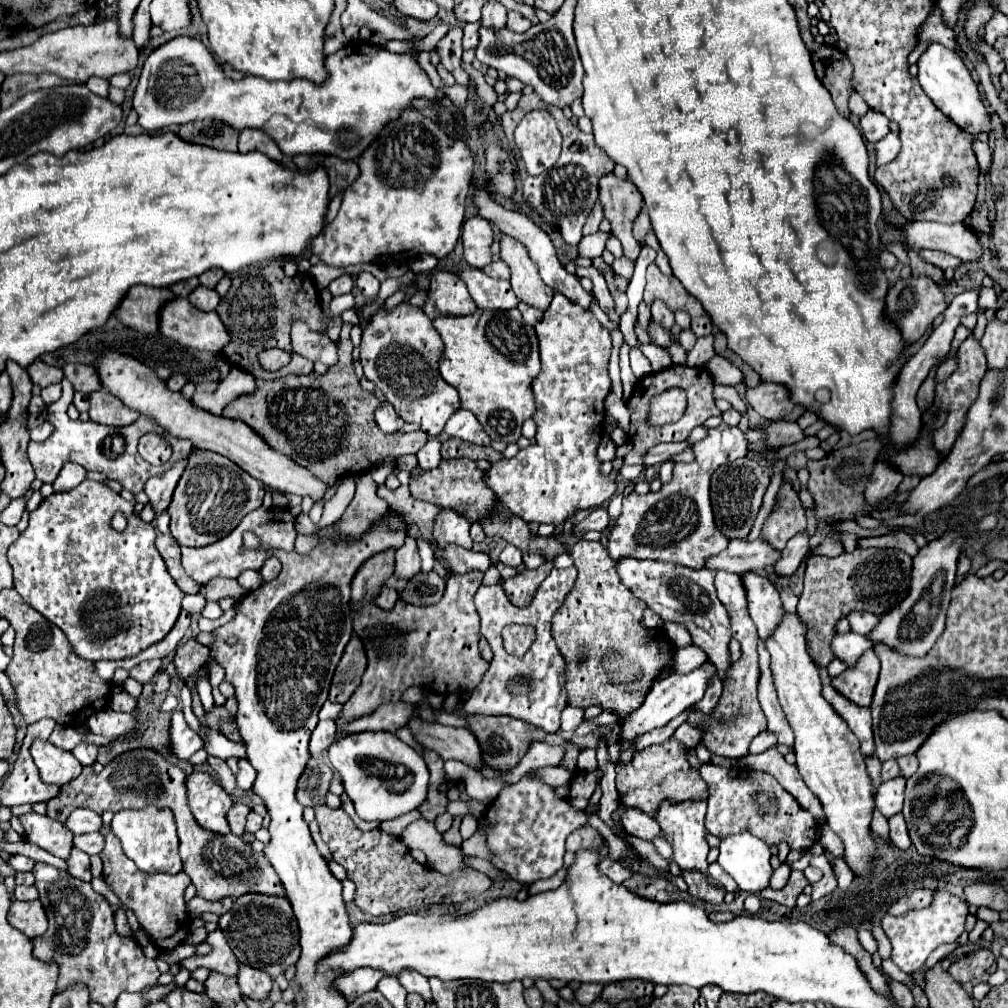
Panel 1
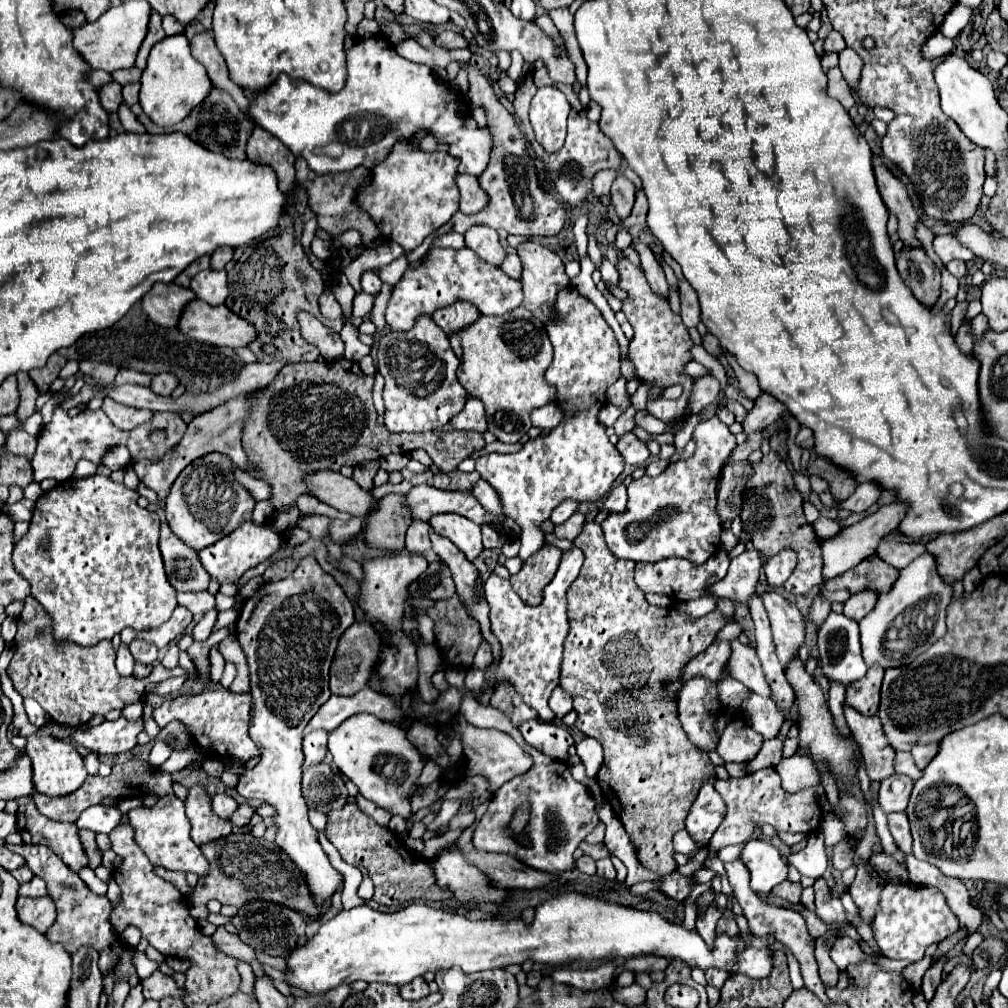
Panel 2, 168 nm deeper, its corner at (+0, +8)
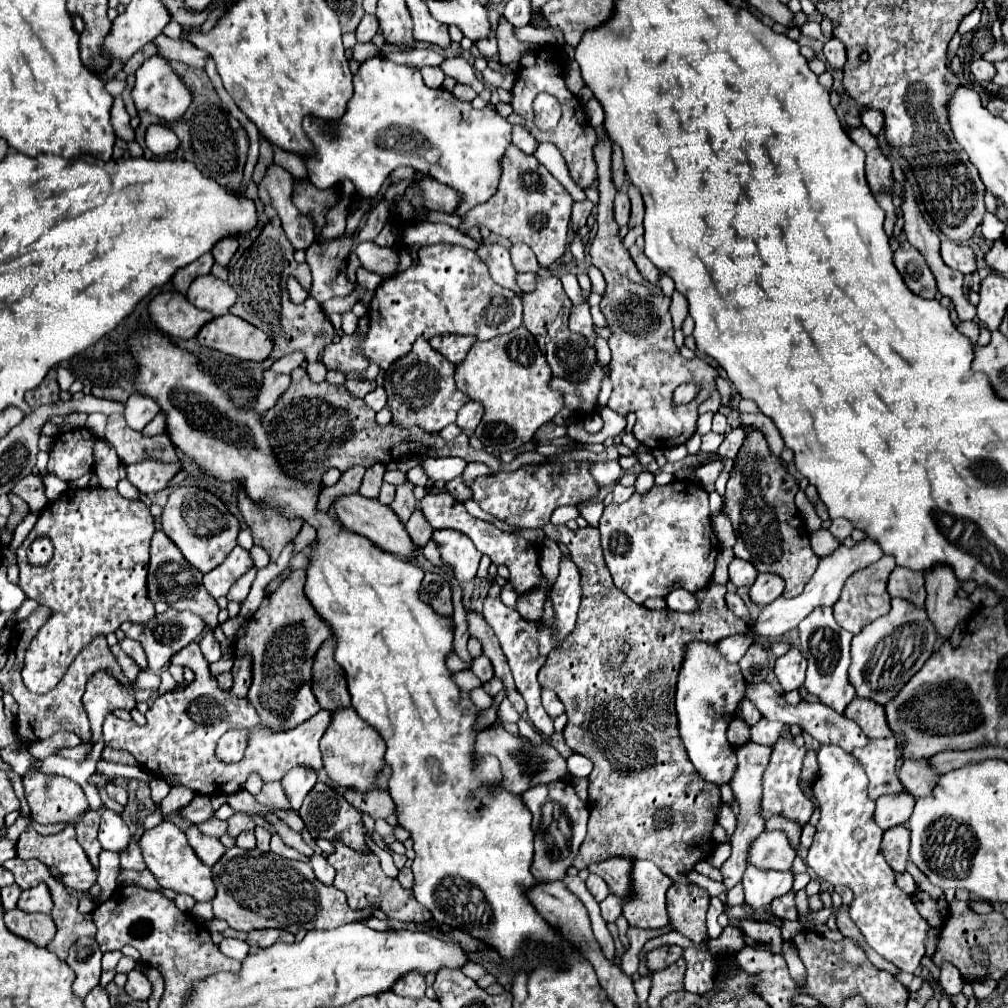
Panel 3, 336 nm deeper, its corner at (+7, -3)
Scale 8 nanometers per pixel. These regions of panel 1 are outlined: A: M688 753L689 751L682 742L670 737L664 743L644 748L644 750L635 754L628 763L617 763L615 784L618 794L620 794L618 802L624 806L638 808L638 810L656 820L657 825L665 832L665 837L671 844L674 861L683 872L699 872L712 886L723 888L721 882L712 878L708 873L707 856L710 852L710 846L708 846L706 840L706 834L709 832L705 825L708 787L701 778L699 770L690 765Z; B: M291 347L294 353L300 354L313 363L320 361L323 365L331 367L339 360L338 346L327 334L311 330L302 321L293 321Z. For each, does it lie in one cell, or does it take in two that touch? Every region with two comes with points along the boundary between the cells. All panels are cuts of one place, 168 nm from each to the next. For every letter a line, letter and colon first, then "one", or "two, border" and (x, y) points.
A: two, border (706, 799), (688, 799), (679, 802), (665, 800), (656, 809), (655, 819)
B: one

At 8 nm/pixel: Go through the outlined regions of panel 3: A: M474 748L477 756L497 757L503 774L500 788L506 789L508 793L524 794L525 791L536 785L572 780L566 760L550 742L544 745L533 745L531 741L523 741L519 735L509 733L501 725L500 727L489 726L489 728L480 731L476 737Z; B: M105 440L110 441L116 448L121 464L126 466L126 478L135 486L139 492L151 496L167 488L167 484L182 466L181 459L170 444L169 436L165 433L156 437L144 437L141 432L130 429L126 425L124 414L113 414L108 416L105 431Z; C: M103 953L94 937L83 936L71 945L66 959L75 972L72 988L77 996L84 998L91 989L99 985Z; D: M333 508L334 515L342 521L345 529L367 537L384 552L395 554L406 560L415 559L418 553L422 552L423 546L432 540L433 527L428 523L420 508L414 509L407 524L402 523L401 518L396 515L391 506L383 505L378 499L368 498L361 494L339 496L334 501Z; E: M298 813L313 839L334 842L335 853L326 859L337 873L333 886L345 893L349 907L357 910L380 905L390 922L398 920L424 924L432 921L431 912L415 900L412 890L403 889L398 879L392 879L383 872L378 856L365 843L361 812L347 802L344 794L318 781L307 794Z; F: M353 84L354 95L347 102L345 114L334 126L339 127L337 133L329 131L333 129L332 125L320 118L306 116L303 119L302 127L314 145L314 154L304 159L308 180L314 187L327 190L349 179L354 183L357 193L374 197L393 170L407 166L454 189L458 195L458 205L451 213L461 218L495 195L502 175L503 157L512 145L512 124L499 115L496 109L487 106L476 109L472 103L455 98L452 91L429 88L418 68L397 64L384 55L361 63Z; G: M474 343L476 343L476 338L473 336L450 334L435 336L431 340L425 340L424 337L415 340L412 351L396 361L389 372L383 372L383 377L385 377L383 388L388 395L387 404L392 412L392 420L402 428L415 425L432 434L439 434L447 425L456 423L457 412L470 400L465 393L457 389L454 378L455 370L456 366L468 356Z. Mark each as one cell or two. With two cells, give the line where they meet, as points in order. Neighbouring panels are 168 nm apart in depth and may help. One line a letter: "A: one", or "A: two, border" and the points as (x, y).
A: one
B: two, border (126, 466), (151, 459), (175, 463), (179, 467)
C: one
D: two, border (406, 524), (405, 528), (412, 542), (421, 548)
E: two, border (334, 842), (339, 841), (359, 852), (371, 853)
F: one
G: two, border (429, 340), (428, 342), (455, 366)

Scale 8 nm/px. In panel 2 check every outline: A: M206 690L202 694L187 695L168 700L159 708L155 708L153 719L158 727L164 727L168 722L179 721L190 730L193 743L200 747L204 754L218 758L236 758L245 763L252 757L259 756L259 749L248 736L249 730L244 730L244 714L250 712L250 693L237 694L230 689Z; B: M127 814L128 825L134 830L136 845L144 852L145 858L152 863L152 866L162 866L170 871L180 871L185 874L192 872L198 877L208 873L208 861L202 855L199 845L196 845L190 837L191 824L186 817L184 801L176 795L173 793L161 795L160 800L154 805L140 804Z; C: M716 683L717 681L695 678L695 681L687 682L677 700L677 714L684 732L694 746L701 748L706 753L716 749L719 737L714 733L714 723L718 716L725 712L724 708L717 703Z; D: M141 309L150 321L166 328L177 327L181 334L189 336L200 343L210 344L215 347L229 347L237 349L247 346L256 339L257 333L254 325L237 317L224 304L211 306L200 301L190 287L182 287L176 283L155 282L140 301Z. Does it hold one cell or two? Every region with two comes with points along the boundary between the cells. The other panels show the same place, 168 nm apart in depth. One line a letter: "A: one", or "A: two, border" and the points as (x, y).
A: one
B: one
C: one
D: two, border (195, 297), (181, 310), (177, 326)

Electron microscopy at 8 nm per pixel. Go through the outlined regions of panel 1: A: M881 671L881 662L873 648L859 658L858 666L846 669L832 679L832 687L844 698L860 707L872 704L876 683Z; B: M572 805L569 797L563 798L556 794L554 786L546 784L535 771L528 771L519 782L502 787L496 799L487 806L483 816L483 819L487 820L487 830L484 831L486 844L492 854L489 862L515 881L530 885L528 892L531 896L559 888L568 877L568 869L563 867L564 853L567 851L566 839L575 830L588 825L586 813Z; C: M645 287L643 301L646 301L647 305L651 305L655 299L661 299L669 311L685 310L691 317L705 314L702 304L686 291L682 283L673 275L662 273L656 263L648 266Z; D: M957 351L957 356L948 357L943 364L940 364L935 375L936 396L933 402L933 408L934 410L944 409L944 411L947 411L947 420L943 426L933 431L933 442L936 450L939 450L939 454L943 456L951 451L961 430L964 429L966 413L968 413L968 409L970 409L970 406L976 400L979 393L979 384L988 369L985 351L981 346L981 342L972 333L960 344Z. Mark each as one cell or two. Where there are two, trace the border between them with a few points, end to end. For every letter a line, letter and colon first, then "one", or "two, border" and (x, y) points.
A: one
B: two, border (563, 867), (549, 877), (537, 879), (529, 884)
C: one
D: two, border (957, 356), (955, 370), (943, 381), (936, 383)

